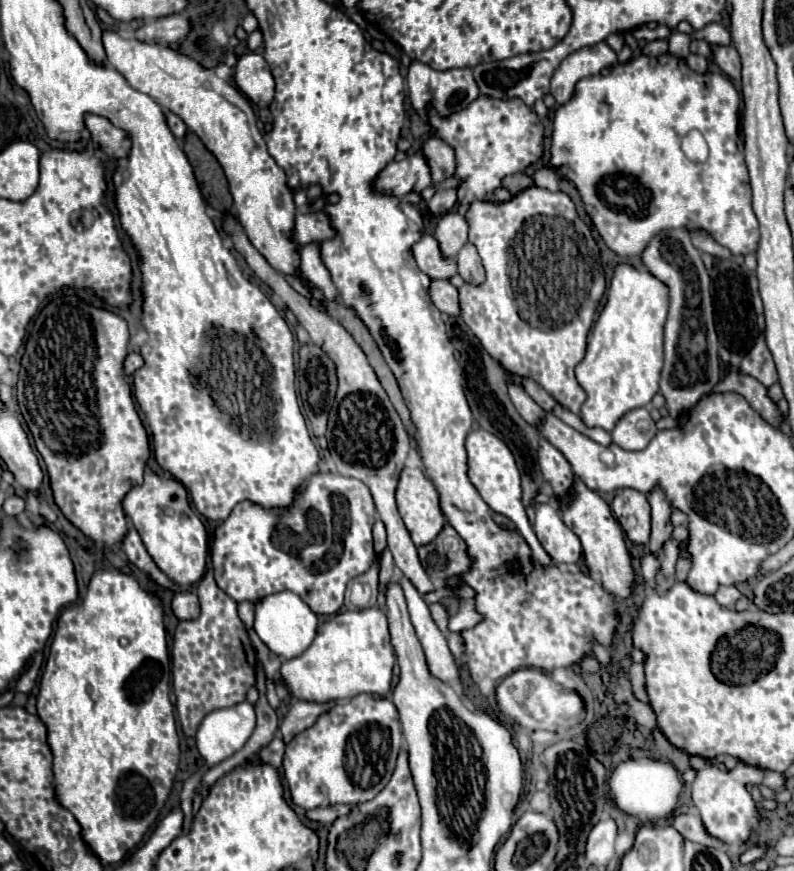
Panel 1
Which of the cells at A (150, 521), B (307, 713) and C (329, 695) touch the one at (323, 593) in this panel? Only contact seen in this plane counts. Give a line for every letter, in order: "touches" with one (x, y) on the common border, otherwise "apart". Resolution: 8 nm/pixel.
A: touches (208, 550)
B: apart
C: touches (336, 613)

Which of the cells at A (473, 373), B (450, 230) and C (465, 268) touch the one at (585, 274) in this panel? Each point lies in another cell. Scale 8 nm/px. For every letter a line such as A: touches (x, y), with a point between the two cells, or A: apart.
A: touches (481, 344)
B: touches (467, 228)
C: touches (481, 265)

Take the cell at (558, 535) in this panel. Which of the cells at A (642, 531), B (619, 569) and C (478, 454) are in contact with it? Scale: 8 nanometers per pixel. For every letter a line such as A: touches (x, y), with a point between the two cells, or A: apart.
A: apart
B: touches (571, 531)
C: touches (541, 545)

